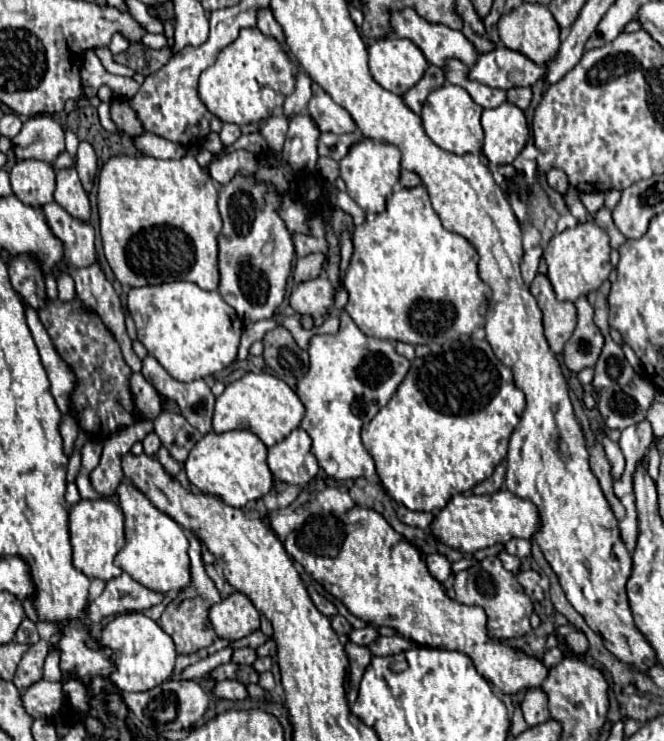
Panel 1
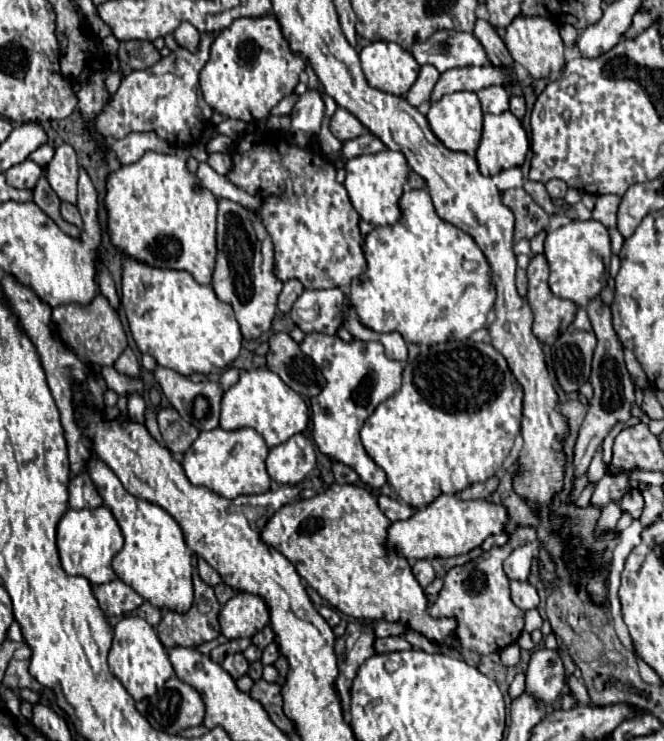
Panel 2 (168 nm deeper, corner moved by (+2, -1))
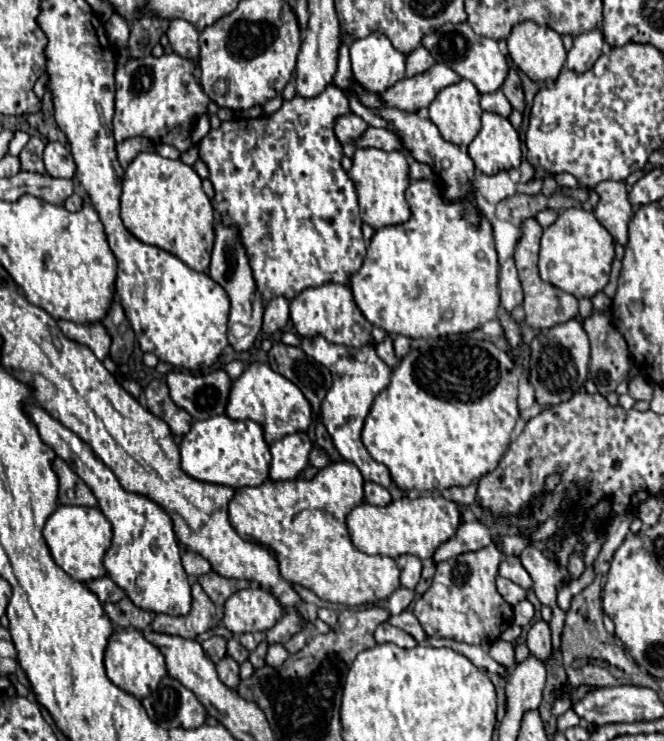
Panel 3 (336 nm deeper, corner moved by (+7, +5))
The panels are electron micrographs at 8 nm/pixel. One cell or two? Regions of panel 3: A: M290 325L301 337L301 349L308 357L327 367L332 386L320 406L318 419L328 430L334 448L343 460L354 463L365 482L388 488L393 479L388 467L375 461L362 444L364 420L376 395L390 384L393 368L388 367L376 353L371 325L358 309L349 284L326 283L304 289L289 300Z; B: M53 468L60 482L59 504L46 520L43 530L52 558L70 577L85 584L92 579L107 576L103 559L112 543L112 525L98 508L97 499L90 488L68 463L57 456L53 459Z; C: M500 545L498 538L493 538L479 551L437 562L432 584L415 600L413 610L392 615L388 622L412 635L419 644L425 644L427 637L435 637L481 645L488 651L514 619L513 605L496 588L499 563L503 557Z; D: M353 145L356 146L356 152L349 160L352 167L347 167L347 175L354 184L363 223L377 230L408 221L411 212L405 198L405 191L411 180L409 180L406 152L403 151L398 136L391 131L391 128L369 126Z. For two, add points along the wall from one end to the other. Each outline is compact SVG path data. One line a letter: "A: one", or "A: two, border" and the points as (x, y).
A: two, border (301, 338), (320, 335), (332, 342), (357, 347), (366, 342), (373, 342)
B: two, border (59, 504), (78, 504), (96, 506)
C: two, border (413, 610), (413, 615), (427, 636)
D: two, border (356, 149), (375, 147), (386, 151), (402, 150)

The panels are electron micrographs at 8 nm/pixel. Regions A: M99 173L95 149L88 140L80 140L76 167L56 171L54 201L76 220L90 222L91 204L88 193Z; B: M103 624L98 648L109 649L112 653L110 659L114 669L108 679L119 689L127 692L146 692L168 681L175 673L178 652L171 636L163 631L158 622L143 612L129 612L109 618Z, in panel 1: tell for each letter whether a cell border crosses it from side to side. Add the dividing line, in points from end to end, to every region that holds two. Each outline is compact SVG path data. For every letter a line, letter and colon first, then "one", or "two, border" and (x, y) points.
A: two, border (76, 167), (80, 182), (88, 192)
B: one

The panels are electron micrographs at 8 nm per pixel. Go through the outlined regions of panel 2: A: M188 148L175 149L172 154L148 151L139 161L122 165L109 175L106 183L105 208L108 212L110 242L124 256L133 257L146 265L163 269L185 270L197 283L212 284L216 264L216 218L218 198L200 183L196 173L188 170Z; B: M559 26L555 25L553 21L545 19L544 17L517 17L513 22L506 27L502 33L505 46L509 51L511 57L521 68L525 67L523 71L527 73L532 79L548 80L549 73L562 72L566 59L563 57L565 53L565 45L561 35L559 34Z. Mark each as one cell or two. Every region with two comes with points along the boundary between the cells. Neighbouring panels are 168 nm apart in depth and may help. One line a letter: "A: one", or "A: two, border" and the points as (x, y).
A: one
B: one

